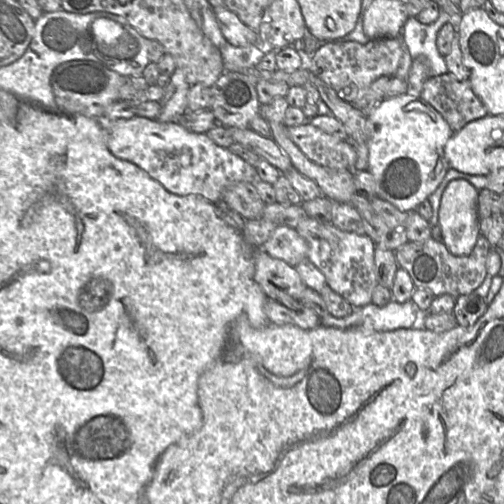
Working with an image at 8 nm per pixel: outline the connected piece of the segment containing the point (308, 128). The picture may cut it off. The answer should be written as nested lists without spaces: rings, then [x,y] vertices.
[[[308,121],[299,126],[287,127],[287,133],[315,164],[334,170],[355,169],[356,151],[350,140],[327,134]]]

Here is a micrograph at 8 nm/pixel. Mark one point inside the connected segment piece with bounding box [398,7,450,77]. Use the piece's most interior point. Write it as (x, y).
(421, 39)

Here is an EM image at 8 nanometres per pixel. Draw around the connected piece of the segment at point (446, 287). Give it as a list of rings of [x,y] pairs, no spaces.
[[[480,235],[472,252],[467,256],[456,256],[450,253],[442,241],[428,238],[425,241],[407,243],[394,251],[399,267],[406,270],[415,287],[429,289],[435,296],[449,294],[454,298],[475,291],[487,275],[487,257],[491,246],[486,236]]]

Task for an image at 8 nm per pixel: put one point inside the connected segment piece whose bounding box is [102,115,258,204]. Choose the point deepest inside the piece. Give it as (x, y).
(184, 162)

